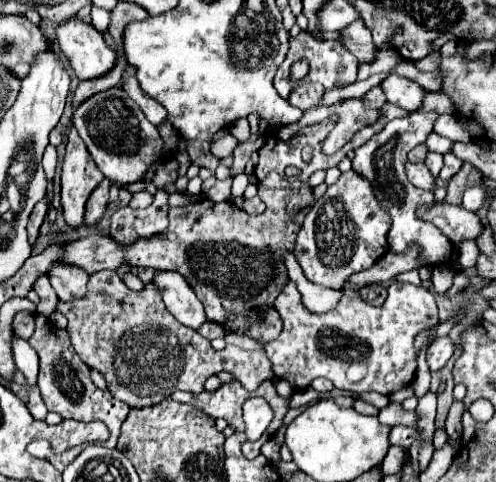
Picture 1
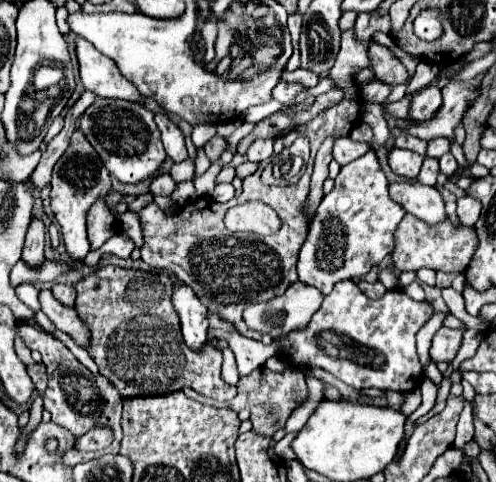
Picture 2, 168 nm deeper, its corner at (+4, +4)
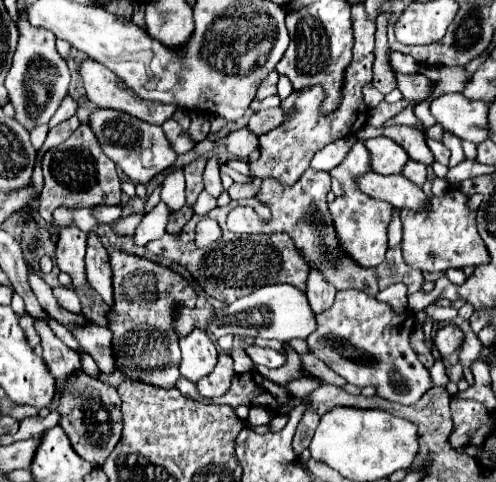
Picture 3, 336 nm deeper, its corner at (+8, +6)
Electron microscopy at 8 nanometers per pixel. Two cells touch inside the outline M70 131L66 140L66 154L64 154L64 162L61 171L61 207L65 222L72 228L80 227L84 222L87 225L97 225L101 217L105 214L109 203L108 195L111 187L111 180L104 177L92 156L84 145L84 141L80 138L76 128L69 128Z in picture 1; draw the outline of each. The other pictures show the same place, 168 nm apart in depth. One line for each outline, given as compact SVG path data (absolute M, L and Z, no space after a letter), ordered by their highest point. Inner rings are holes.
M76 128L69 129L61 171L61 207L65 222L74 229L85 222L86 201L92 190L100 185L104 174L89 156Z
M104 177L100 181L100 185L96 186L95 190L89 194L88 201L85 205L84 220L87 225L97 225L101 217L105 214L107 205L109 203L108 195L109 188L111 187L111 180Z

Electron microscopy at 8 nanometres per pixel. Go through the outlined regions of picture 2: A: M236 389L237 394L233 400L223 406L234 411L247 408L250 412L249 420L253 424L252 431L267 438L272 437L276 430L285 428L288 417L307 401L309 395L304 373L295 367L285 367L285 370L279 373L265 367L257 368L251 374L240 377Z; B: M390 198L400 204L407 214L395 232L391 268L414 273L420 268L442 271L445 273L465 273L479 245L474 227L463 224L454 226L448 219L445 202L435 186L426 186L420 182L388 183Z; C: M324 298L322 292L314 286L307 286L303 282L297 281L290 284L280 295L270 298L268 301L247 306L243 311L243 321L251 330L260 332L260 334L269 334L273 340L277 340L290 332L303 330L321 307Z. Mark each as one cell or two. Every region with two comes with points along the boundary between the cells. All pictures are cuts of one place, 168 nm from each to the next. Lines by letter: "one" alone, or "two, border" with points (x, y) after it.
A: one
B: two, border (407, 213), (412, 213), (429, 224), (442, 221), (446, 216)
C: one

